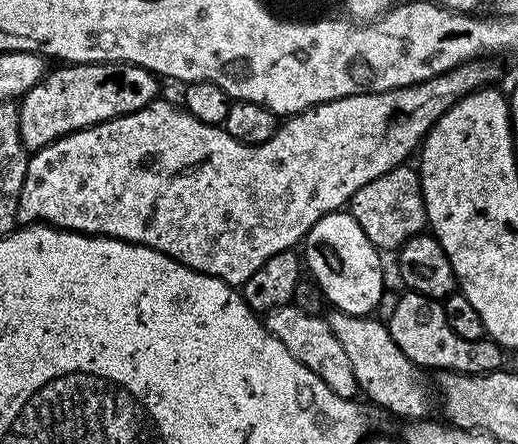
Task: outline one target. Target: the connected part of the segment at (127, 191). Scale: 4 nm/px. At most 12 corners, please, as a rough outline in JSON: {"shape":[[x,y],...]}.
{"shape":[[492,57],[240,143],[157,97],[28,160],[16,222],[243,285]]}

